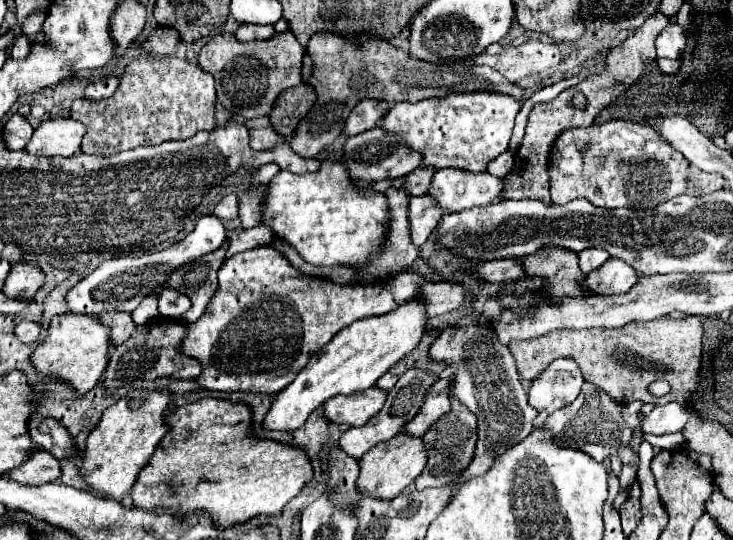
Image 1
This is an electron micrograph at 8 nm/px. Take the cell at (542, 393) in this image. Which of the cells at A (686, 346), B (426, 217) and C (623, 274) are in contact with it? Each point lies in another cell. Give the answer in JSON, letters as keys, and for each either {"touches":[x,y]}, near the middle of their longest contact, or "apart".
{"A":{"touches":[563,357]},"B":"apart","C":"apart"}

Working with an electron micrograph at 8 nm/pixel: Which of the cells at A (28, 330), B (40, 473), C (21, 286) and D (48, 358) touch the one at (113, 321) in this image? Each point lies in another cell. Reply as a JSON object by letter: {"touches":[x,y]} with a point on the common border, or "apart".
{"A":"apart","B":"apart","C":"apart","D":{"touches":[107,328]}}

